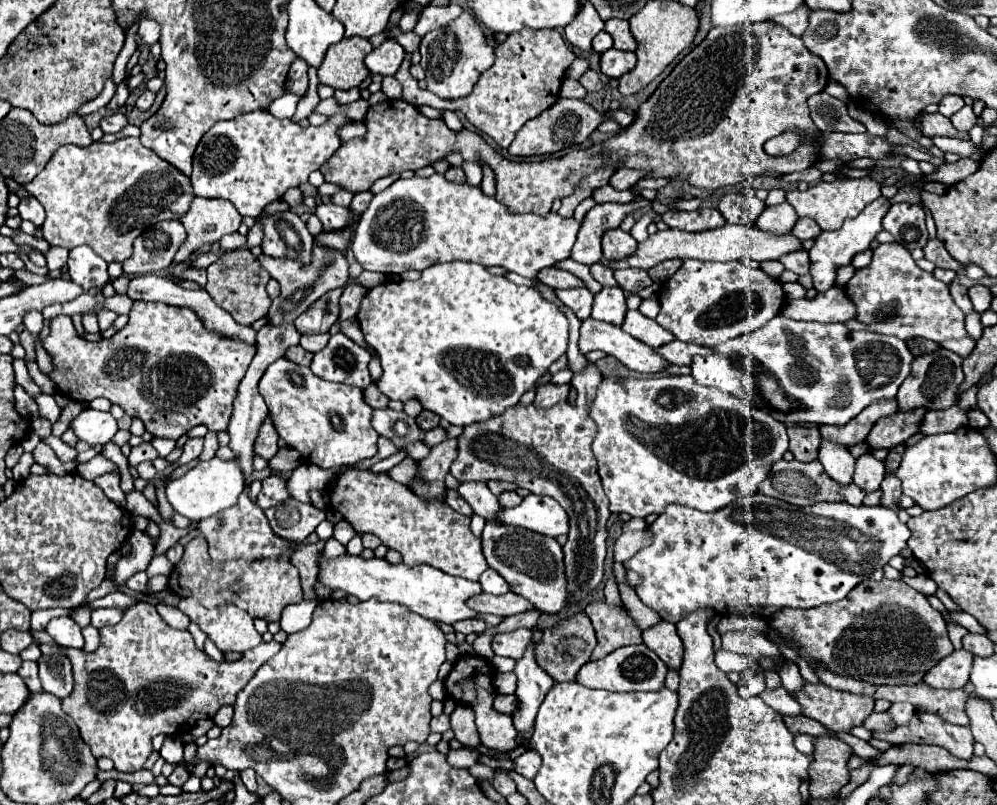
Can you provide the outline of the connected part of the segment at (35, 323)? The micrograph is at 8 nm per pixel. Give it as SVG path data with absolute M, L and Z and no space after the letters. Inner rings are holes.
M29 311L29 313L25 313L23 325L37 337L37 333L43 329L43 315L41 315L41 311Z

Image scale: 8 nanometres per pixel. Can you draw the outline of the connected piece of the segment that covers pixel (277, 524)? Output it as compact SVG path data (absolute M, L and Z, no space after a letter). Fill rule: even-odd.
M287 499L275 507L265 509L263 513L269 519L273 533L299 543L303 543L315 531L315 527L325 519L325 511L313 505L299 503L295 499Z

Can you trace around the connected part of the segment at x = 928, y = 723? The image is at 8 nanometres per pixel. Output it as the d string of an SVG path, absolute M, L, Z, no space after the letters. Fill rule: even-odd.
M917 711L909 725L897 727L891 733L875 733L877 739L885 739L891 743L933 743L949 749L953 755L961 759L969 759L973 755L973 735L969 727L949 725L949 721L941 721L935 713Z

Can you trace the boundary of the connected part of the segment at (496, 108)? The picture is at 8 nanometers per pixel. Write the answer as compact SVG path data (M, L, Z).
M521 29L511 33L497 49L495 49L495 63L487 69L479 83L473 87L473 93L465 99L457 101L443 101L435 93L419 89L415 79L409 73L411 67L411 53L403 59L401 67L393 75L403 85L403 99L415 107L429 105L435 109L451 109L461 111L473 127L487 133L499 147L507 149L515 137L515 133L533 117L541 115L549 109L557 97L559 87L565 77L565 69L575 61L575 53L565 43L563 35L555 29Z

